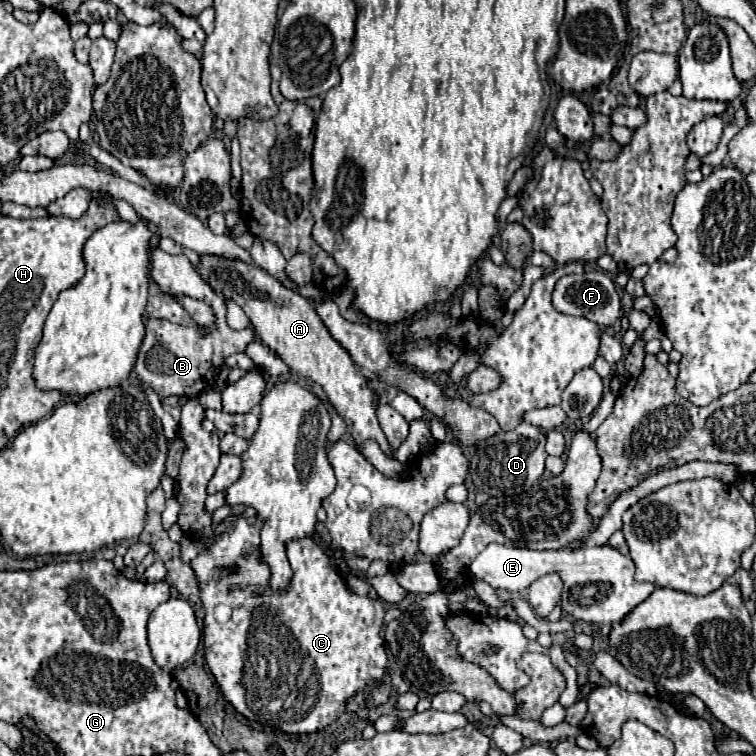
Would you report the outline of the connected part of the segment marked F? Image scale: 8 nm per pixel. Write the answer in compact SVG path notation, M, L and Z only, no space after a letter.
M585 271L581 275L567 275L557 281L553 291L553 307L565 315L587 317L599 327L609 327L617 321L621 311L621 301L613 279L605 271Z

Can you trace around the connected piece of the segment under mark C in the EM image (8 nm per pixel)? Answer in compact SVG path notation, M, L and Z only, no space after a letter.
M237 517L233 519L227 529L213 539L213 543L209 543L193 561L191 561L191 569L195 573L197 579L197 587L199 587L199 597L203 601L205 607L205 627L203 627L203 645L205 645L205 659L207 665L211 669L211 673L215 675L217 685L221 687L225 699L247 719L253 721L271 721L273 725L277 725L281 731L285 733L311 733L311 731L321 731L327 725L331 725L345 709L345 701L355 695L357 691L361 691L365 685L373 685L375 681L381 681L381 677L387 671L387 655L385 655L385 645L383 639L379 635L381 627L383 627L383 603L379 599L369 599L369 597L359 597L355 595L351 589L347 589L345 579L339 575L339 571L335 571L335 567L331 567L331 559L329 555L311 539L311 537L303 537L303 539L291 539L285 547L287 547L287 559L291 563L291 571L293 577L287 585L287 589L283 593L275 593L271 587L271 569L265 563L263 555L261 555L261 527L263 527L263 519L261 517Z

